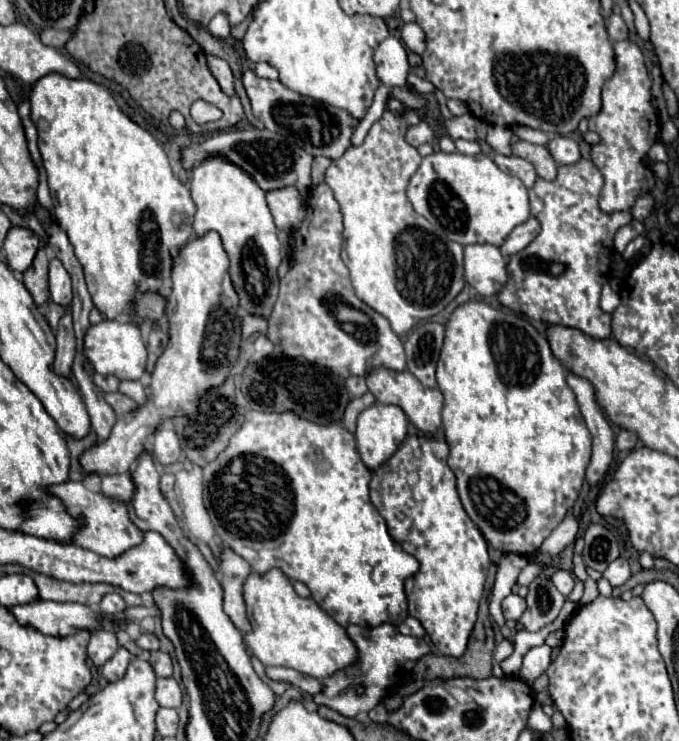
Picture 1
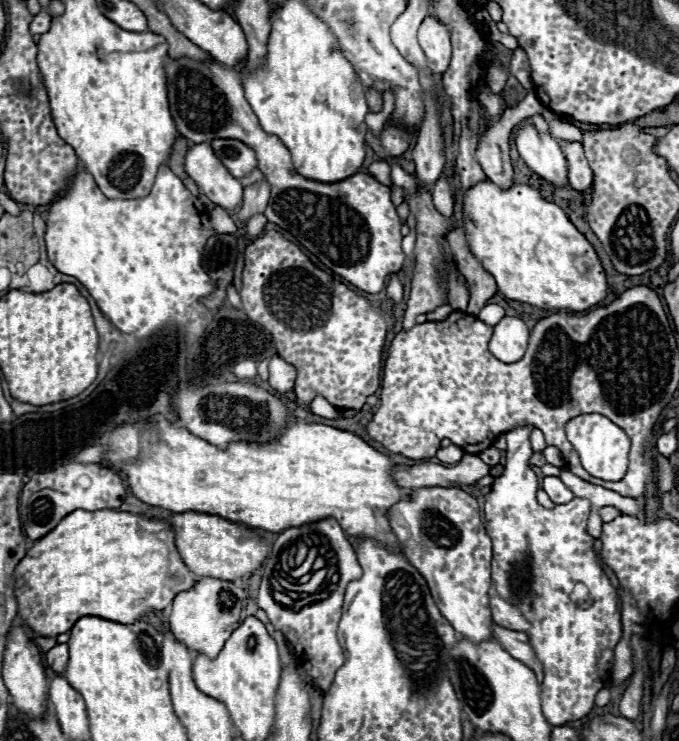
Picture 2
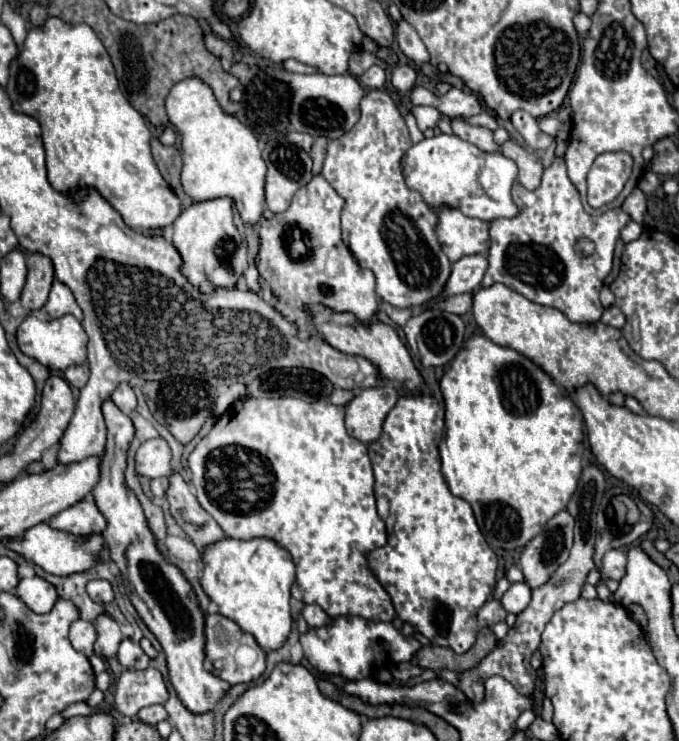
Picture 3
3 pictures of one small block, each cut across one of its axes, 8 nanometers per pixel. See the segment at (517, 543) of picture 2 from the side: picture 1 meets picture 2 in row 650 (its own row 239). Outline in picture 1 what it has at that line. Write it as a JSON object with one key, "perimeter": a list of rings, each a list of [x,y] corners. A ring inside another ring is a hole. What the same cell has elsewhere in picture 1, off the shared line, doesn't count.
{"perimeter":[[[584,158],[570,166],[558,166],[558,176],[552,182],[546,182],[542,178],[536,180],[534,188],[530,190],[530,206],[532,214],[540,220],[542,230],[522,252],[510,256],[508,260],[510,280],[498,292],[498,300],[504,306],[528,316],[530,320],[576,328],[596,340],[612,338],[612,328],[610,328],[612,314],[604,314],[604,310],[600,310],[600,290],[602,284],[608,282],[610,256],[614,250],[614,234],[618,232],[618,228],[632,222],[632,214],[628,210],[616,214],[604,214],[598,208],[598,196],[602,186],[604,178],[600,170],[594,166],[592,160]]]}

